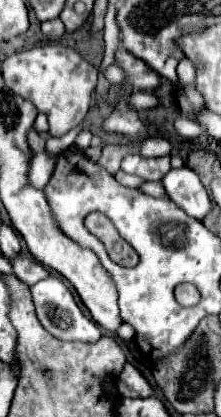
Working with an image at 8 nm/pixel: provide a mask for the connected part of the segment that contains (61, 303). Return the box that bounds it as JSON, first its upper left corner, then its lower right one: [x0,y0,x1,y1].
[30,276,102,344]

